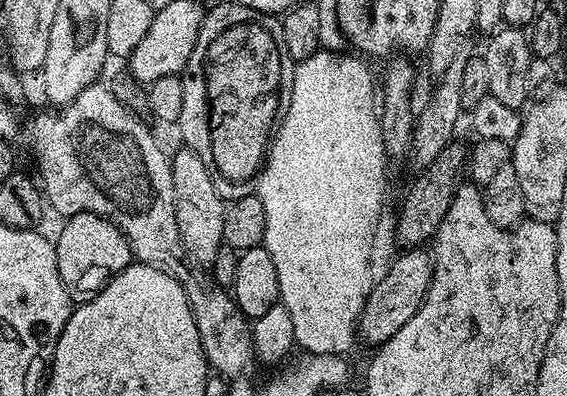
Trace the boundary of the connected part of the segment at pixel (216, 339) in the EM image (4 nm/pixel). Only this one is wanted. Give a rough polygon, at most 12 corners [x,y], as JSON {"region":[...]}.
{"region":[[110,89],[38,113],[47,207],[89,212],[184,287],[209,369],[254,365],[250,321],[184,251],[169,153]]}

